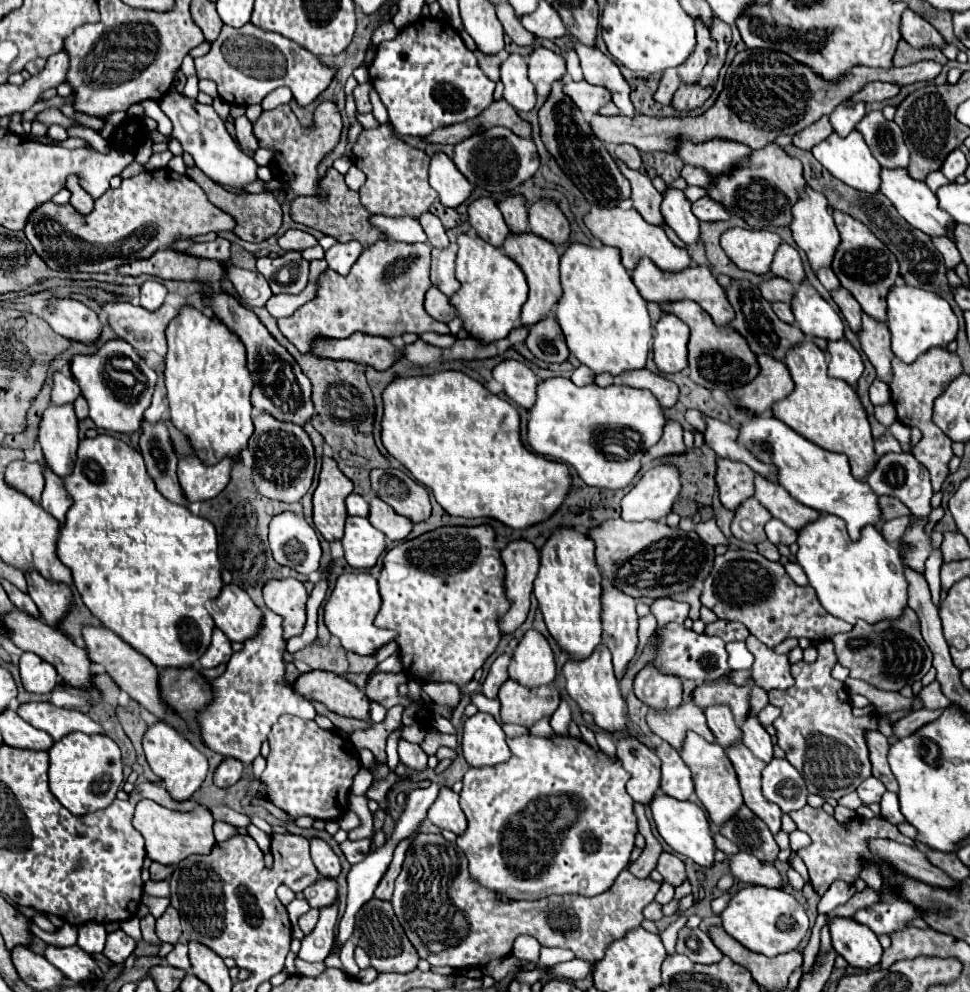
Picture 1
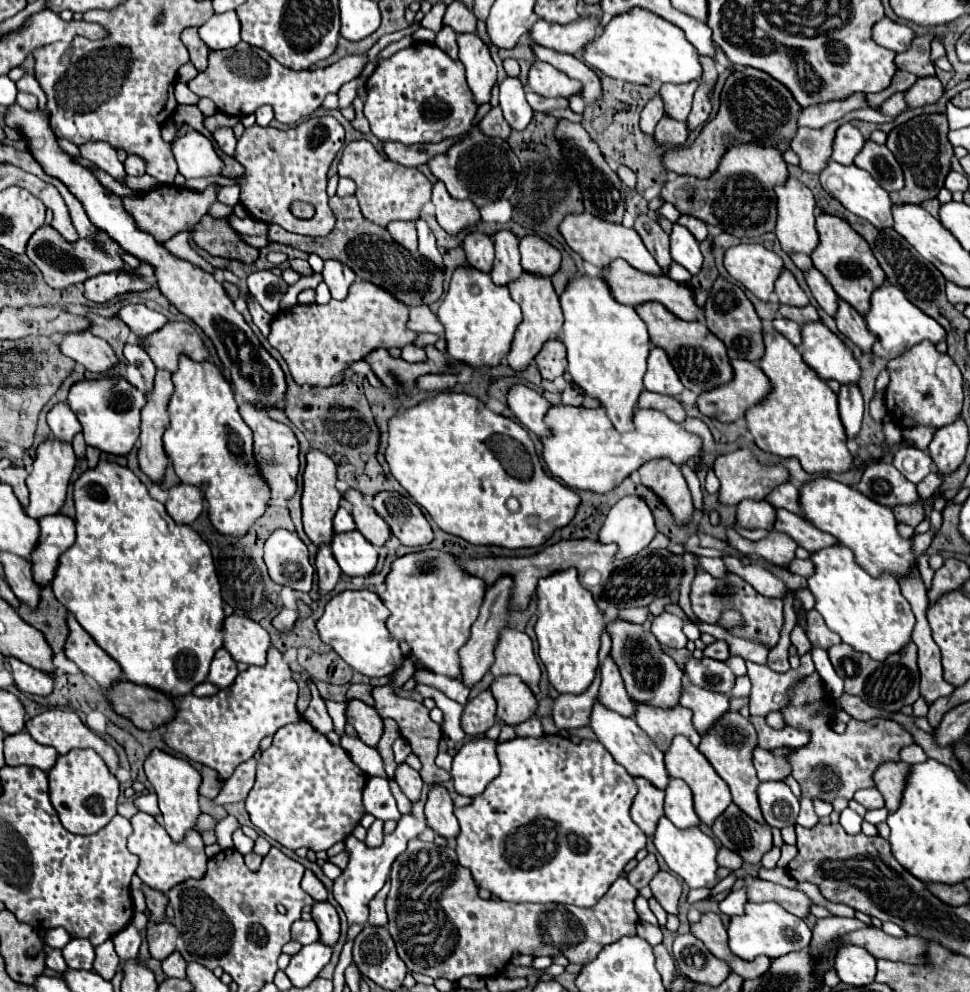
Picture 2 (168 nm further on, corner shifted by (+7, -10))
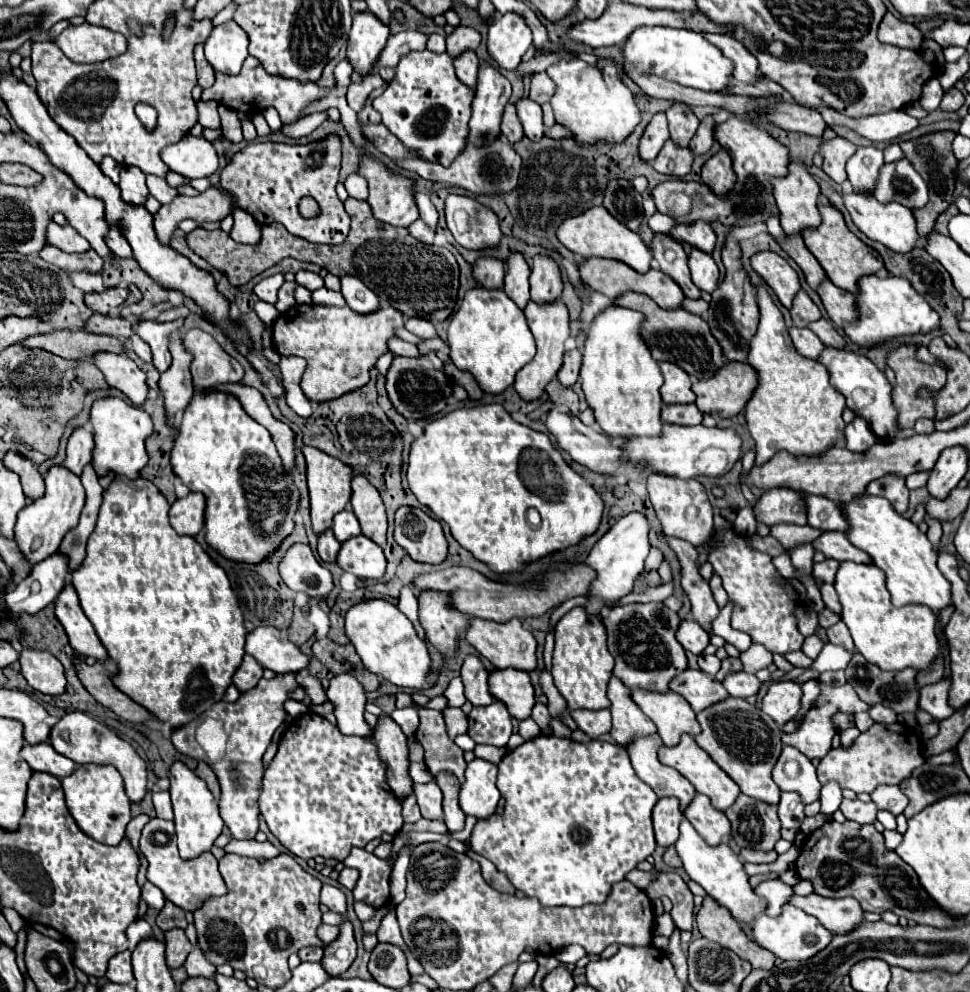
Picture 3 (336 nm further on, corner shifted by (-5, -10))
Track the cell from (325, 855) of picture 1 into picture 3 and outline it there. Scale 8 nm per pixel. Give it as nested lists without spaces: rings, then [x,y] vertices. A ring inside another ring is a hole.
[[[323,885],[323,889],[321,889],[321,903],[327,905],[335,913],[345,913],[347,911],[345,893],[339,887],[333,887],[333,885]]]

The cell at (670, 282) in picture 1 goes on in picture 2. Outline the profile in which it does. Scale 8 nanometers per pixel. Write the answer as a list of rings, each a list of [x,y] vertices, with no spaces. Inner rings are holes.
[[[617,259],[613,261],[607,269],[603,269],[603,277],[607,279],[609,287],[611,287],[611,293],[613,297],[623,303],[623,305],[643,305],[647,301],[659,301],[663,303],[669,311],[673,311],[679,319],[687,319],[687,321],[699,321],[699,315],[703,313],[703,307],[699,307],[695,303],[695,295],[693,295],[693,289],[685,283],[677,283],[673,279],[669,279],[667,275],[647,275],[647,273],[641,273],[637,271],[635,267],[631,267],[627,261],[623,259]]]

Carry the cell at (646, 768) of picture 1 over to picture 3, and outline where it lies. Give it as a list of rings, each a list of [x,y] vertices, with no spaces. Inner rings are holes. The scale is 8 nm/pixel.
[[[663,797],[657,801],[653,809],[653,827],[655,839],[659,847],[669,847],[679,837],[679,823],[683,821],[683,813],[679,809],[679,801],[675,797]]]

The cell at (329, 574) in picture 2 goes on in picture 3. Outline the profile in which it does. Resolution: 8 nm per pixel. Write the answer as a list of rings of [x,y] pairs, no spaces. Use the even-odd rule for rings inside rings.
[[[327,529],[319,535],[319,541],[317,541],[317,553],[319,557],[325,561],[325,563],[335,563],[337,559],[337,551],[339,551],[341,543],[335,539],[333,531]]]

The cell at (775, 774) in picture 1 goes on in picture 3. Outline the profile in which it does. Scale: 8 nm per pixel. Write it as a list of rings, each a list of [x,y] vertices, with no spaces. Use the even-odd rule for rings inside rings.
[[[781,793],[779,801],[779,821],[783,829],[799,829],[801,821],[805,819],[803,803],[797,793]]]

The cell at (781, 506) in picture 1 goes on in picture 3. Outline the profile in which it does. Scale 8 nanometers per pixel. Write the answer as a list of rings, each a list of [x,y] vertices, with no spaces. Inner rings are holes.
[[[825,531],[817,541],[813,541],[815,551],[821,551],[827,559],[835,561],[853,561],[853,563],[871,563],[871,557],[865,551],[859,551],[845,533]]]

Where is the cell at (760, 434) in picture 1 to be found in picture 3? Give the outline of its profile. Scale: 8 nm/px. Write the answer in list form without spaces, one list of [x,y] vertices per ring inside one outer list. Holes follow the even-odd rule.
[[[863,495],[843,505],[843,511],[851,525],[847,531],[849,541],[869,553],[873,565],[887,575],[887,589],[895,607],[927,605],[933,611],[943,611],[953,605],[951,583],[937,569],[937,553],[927,535],[921,533],[915,523],[901,517],[887,499]]]

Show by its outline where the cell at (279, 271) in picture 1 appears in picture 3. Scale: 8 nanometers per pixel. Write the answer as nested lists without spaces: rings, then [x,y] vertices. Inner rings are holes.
[[[277,273],[277,275],[273,275],[273,277],[267,277],[267,279],[259,281],[259,283],[255,285],[253,293],[255,293],[261,301],[265,301],[265,303],[275,303],[275,301],[277,301],[277,291],[279,291],[279,287],[281,287],[283,281],[285,281],[283,275]]]

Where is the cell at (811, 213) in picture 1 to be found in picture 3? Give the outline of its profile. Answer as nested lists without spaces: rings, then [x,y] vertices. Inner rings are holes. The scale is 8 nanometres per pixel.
[[[791,161],[787,169],[787,175],[771,179],[771,185],[781,227],[791,235],[821,223],[817,211],[817,197],[821,191],[803,161]]]

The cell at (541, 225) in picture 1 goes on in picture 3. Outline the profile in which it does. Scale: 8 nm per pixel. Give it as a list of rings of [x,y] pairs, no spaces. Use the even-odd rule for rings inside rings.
[[[537,255],[531,261],[531,301],[555,303],[561,299],[563,283],[559,267],[553,259]]]

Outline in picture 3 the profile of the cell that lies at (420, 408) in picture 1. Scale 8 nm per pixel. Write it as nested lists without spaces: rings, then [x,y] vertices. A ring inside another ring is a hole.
[[[497,403],[493,405],[479,405],[473,409],[457,409],[451,411],[445,417],[439,417],[431,423],[427,423],[425,433],[413,441],[411,445],[411,453],[409,453],[409,469],[407,469],[407,481],[409,481],[409,489],[413,491],[413,495],[417,497],[417,501],[425,507],[429,507],[441,521],[445,521],[451,529],[453,539],[467,549],[477,561],[483,561],[493,573],[497,575],[507,575],[507,573],[521,573],[523,565],[537,561],[541,557],[547,557],[549,553],[555,551],[563,551],[571,545],[577,545],[581,539],[593,535],[601,523],[601,513],[603,513],[603,499],[601,495],[591,487],[591,483],[587,483],[579,473],[575,473],[565,459],[561,457],[561,453],[555,449],[555,445],[549,441],[549,437],[545,433],[533,431],[517,421],[511,419],[511,415]]]

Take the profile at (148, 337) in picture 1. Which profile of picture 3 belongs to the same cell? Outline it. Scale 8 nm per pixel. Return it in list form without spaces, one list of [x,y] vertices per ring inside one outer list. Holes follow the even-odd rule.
[[[191,329],[183,337],[185,347],[193,353],[191,375],[195,389],[209,389],[221,383],[239,383],[243,379],[243,367],[227,355],[221,345],[201,329]]]

